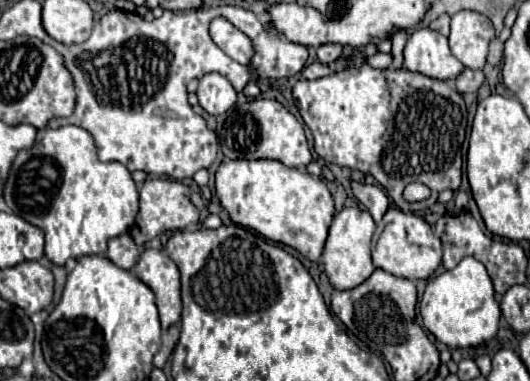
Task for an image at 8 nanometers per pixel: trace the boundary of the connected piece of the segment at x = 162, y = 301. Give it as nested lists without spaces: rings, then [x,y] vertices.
[[[148,249],[134,267],[136,277],[142,279],[156,295],[156,307],[162,329],[176,325],[182,313],[180,301],[180,273],[176,263],[162,251]]]

